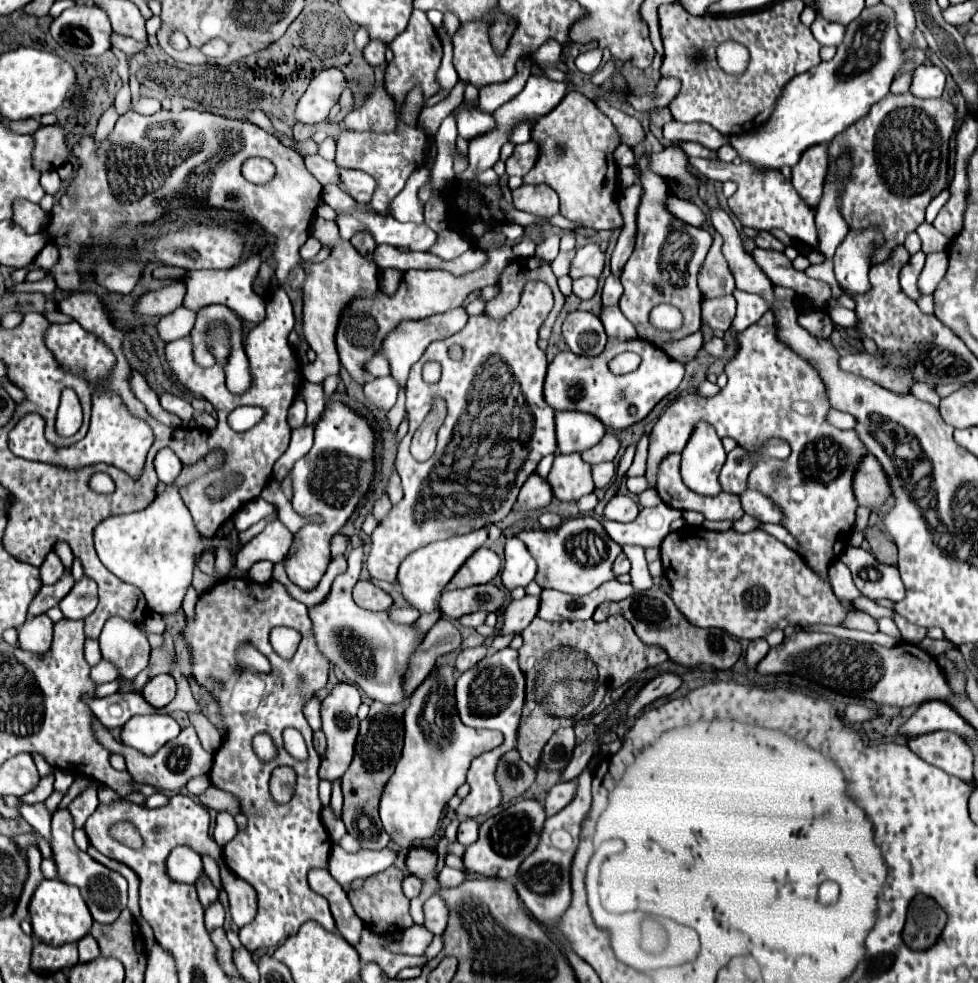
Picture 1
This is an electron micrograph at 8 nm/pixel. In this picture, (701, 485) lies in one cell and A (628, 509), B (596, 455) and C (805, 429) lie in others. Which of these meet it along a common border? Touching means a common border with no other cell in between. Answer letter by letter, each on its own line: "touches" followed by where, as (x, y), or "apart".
A: apart
B: apart
C: touches (695, 428)

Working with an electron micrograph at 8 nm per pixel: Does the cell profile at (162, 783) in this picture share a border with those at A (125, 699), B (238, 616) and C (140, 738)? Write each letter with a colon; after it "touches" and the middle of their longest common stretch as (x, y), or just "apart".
A: touches (100, 722)
B: touches (211, 765)
C: touches (154, 752)

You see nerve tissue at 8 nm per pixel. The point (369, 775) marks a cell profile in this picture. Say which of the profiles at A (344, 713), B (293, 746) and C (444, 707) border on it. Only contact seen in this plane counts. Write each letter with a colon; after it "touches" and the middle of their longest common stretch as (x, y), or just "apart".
A: touches (354, 751)
B: apart
C: touches (391, 774)

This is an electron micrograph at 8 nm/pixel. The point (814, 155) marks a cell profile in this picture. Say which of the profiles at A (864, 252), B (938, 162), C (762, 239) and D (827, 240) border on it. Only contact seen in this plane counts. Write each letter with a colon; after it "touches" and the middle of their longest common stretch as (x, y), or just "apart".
A: apart
B: touches (827, 163)
C: apart
D: touches (821, 195)

